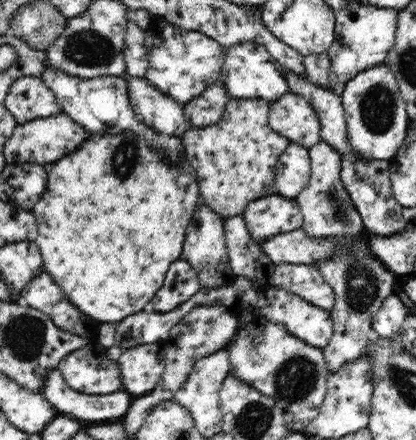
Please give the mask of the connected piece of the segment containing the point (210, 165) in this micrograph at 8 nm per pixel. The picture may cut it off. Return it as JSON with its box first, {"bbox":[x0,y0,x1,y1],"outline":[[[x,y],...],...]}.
{"bbox":[182,98,290,218],"outline":[[[231,98],[217,123],[188,129],[182,135],[185,156],[195,170],[201,203],[223,218],[242,215],[247,204],[275,194],[277,160],[290,141],[269,126],[270,102]]]}

